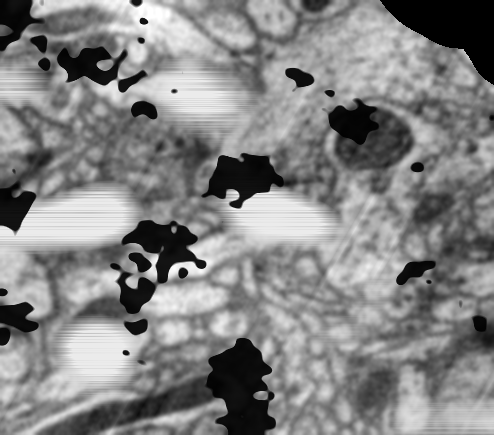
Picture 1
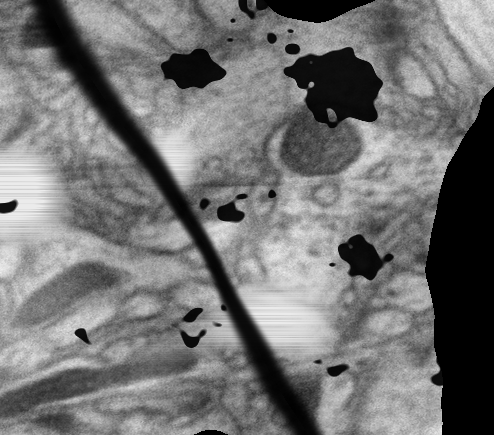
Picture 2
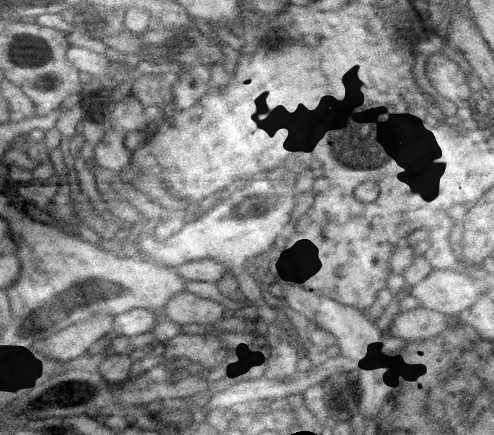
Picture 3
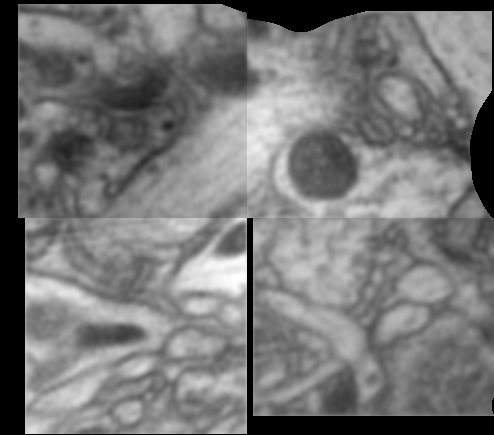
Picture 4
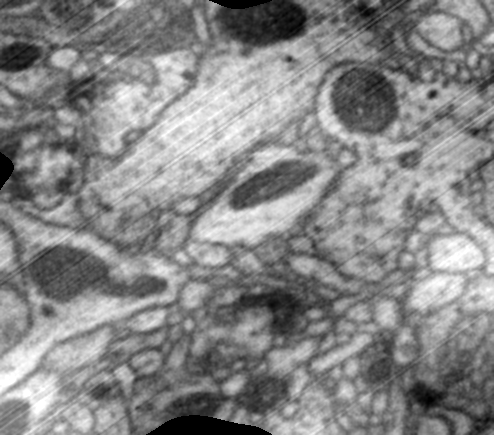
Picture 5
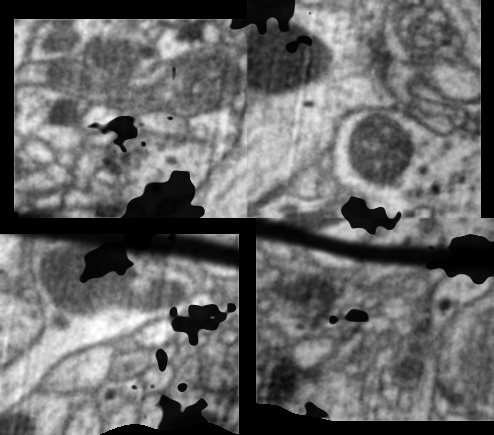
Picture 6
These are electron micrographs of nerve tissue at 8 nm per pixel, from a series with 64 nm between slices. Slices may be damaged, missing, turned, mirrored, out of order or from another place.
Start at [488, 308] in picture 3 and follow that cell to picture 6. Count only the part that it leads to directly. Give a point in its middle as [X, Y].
[472, 181]

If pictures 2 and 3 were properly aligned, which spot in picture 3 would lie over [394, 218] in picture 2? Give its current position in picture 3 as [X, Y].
[430, 218]

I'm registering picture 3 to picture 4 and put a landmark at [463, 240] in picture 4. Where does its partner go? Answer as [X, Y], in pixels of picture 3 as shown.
[485, 253]

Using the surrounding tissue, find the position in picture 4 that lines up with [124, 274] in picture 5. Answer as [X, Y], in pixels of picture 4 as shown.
[107, 324]

